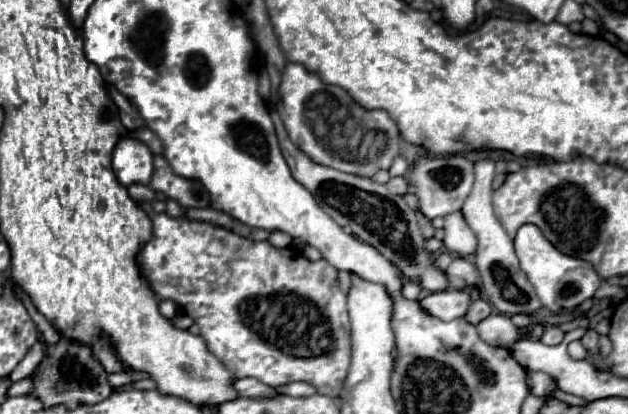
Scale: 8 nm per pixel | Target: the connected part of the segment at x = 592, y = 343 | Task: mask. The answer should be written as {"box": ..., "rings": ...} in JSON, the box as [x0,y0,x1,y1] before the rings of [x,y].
{"box":[581,329,599,353],"rings":[[[589,329],[583,337],[581,337],[581,343],[585,345],[585,349],[589,351],[589,353],[599,353],[599,333],[597,331],[593,331],[593,329]]]}

